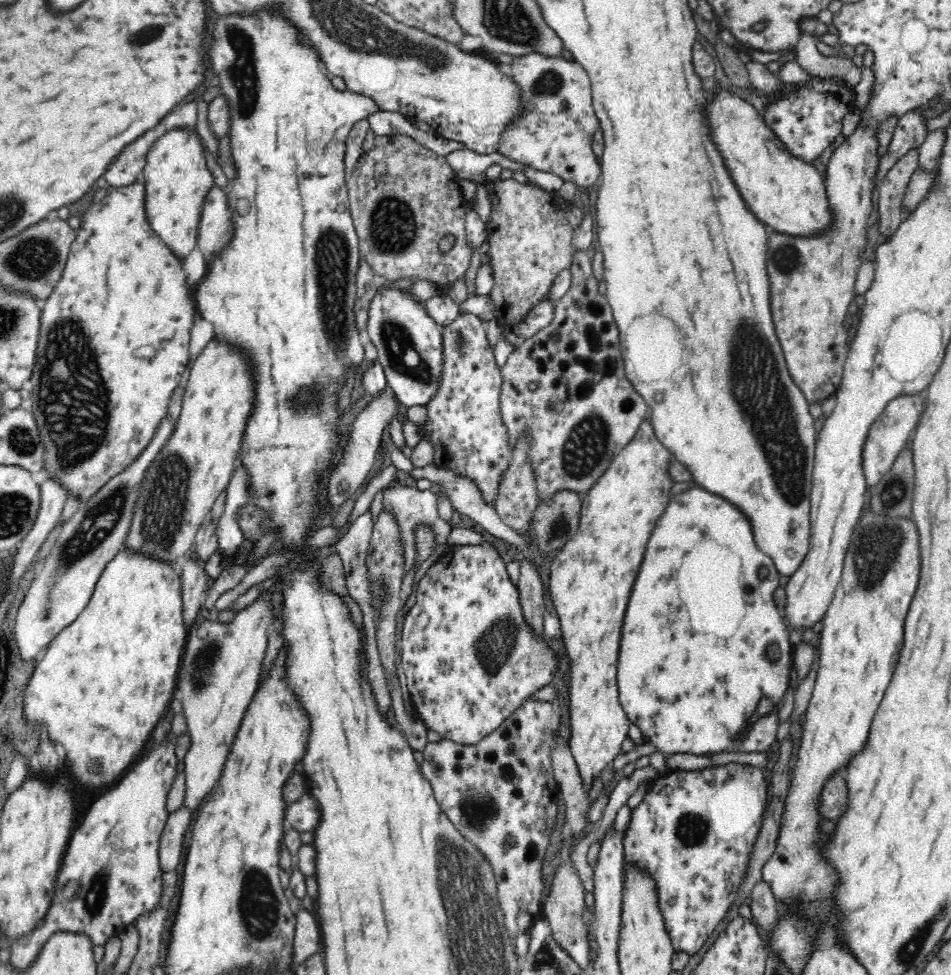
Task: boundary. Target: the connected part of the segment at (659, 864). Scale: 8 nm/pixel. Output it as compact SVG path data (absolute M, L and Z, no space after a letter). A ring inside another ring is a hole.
M728 763L725 765L718 765L706 767L704 769L696 769L685 771L684 769L669 771L664 776L658 776L647 785L645 795L641 802L631 810L631 819L628 821L624 830L623 836L623 851L624 851L624 869L623 872L628 872L630 869L636 869L644 875L650 875L654 879L654 889L656 889L656 899L658 899L658 909L662 913L664 919L664 927L666 933L672 941L672 946L676 951L687 952L689 955L696 954L702 945L707 941L707 938L716 930L716 927L725 914L730 910L735 901L738 887L742 884L742 879L746 876L748 865L750 862L751 852L754 848L764 811L767 805L768 797L768 783L764 774L759 767L754 765L741 765L740 763Z

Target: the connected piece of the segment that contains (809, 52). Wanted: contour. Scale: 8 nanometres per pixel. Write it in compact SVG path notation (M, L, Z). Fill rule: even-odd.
M803 29L794 55L795 62L808 74L842 79L853 88L858 85L863 74L861 67L855 66L845 55L824 56L816 46L814 36Z

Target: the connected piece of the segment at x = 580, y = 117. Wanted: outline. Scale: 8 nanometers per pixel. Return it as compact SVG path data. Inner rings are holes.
M538 52L512 56L512 63L502 68L513 79L520 90L520 112L501 133L498 150L510 160L521 162L536 170L557 174L565 181L574 182L579 187L591 187L598 184L601 174L601 162L598 162L592 148L594 134L599 130L599 120L592 103L591 81L575 59L562 56L546 56Z

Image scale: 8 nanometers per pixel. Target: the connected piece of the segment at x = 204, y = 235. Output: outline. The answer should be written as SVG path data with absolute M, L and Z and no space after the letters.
M212 184L208 190L205 204L198 217L197 242L206 264L214 260L214 254L220 254L232 234L232 221L228 209L227 191Z

